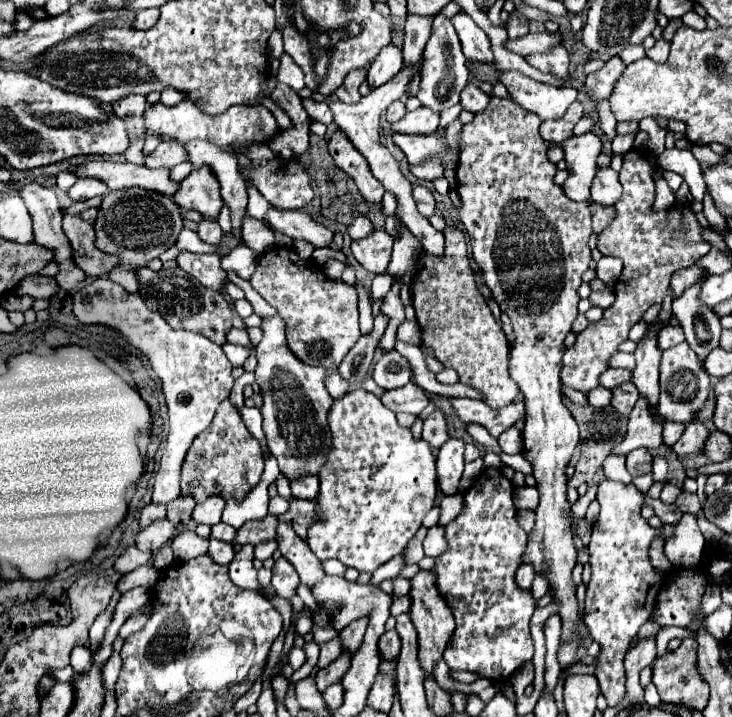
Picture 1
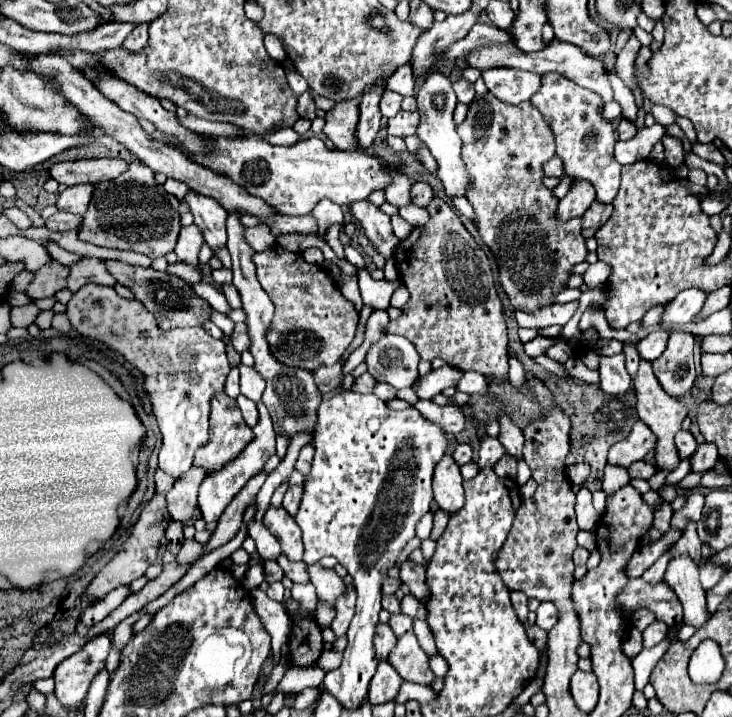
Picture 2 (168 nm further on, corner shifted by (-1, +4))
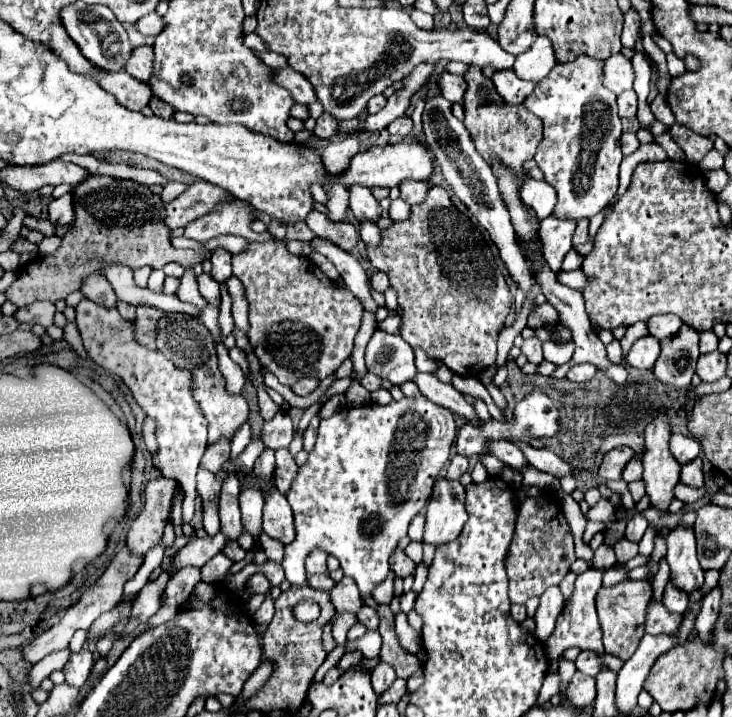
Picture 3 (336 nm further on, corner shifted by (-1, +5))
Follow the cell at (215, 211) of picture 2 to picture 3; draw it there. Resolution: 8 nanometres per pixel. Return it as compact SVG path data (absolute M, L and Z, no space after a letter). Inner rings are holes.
M216 249L210 257L212 261L212 271L210 271L210 277L218 283L226 283L230 277L232 277L232 255L228 255L228 251L220 251Z

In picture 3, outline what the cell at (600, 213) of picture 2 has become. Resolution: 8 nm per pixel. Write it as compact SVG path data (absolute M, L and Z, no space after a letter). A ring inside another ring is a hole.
M582 219L574 231L574 247L588 241L588 219Z

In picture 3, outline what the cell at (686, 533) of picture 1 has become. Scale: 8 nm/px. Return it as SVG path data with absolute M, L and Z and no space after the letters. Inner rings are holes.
M608 569L608 571L604 573L604 577L602 577L602 585L604 585L604 587L616 585L616 583L620 583L624 577L626 577L626 571L622 571L622 569Z

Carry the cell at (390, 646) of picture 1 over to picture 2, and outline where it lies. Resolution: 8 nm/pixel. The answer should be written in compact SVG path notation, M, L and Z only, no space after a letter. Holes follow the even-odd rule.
M378 624L376 636L374 636L374 650L376 650L376 656L386 660L394 648L396 648L396 634L392 632L390 626Z

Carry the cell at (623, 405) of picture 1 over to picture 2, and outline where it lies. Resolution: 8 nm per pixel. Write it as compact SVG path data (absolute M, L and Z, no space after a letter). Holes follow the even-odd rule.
M620 352L618 356L602 356L600 360L600 388L610 396L624 396L632 386L632 378L622 362L624 352Z

